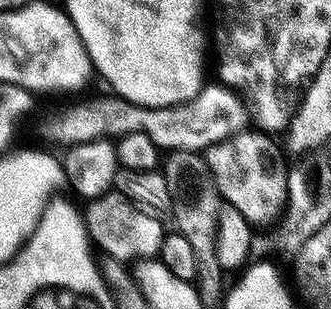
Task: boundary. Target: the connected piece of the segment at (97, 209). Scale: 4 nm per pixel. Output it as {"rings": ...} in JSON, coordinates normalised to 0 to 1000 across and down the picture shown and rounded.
{"rings":[[[335,618],[299,638],[269,641],[257,654],[254,712],[260,754],[287,796],[296,793],[323,832],[347,832],[353,845],[399,851],[414,838],[474,835],[477,803],[489,796],[495,738],[456,680],[387,644],[372,625]]]}

